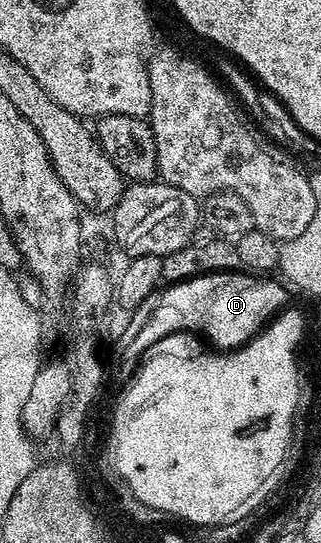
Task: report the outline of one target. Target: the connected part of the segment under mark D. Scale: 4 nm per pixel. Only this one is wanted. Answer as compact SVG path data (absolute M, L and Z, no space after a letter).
M240 270L213 271L182 282L171 283L165 288L157 295L155 306L143 321L142 329L124 344L126 346L118 360L116 372L120 382L129 381L134 376L146 351L164 336L194 333L204 337L208 342L210 340L209 343L217 349L238 349L278 314L284 295L288 292L284 284L270 279L270 276L259 276Z

